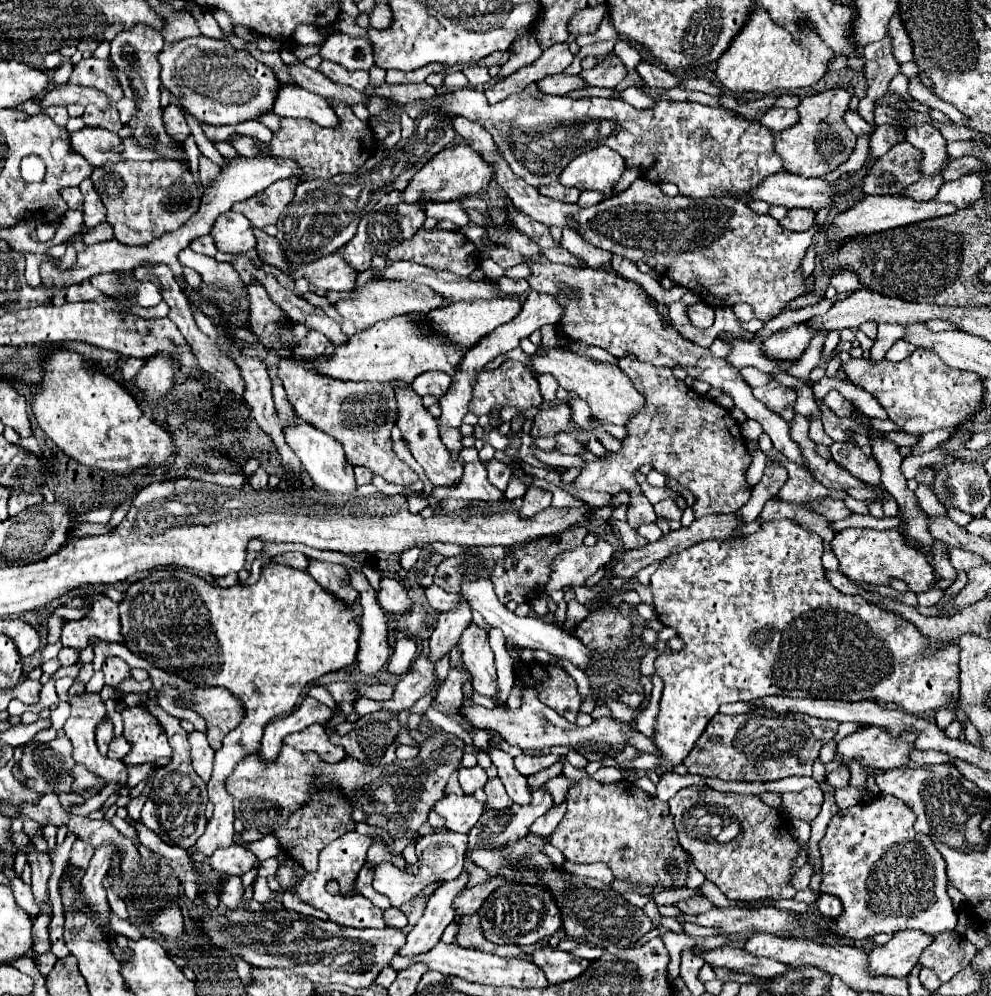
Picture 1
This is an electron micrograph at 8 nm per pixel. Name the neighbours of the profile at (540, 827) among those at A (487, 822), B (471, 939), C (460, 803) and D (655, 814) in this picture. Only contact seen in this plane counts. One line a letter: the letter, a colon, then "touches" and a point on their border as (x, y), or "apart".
A: touches (537, 818)
B: apart
C: apart
D: touches (560, 820)

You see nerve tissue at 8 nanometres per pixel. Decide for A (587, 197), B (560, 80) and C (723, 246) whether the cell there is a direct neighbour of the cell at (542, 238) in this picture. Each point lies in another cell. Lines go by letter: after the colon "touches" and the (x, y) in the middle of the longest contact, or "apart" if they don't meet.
A: apart
B: apart
C: touches (529, 215)

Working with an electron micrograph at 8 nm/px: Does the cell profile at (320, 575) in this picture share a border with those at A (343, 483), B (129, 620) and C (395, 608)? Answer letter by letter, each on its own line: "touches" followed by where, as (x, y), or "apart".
A: apart
B: touches (326, 590)
C: apart

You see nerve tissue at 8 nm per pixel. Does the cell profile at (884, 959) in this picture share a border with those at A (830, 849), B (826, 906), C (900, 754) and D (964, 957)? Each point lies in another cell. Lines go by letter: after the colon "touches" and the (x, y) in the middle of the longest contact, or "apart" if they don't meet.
A: touches (914, 929)
B: apart
C: apart
D: touches (925, 948)

